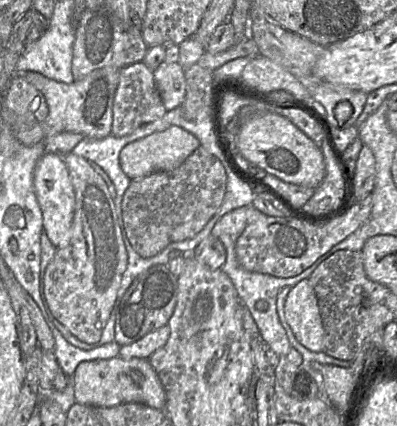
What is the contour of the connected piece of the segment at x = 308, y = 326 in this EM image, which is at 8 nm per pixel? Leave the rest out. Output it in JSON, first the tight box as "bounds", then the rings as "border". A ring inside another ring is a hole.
{"bounds":[284,278,324,352],"border":[[[308,278],[291,288],[284,313],[297,341],[312,352],[322,352],[324,328],[318,299]]]}

